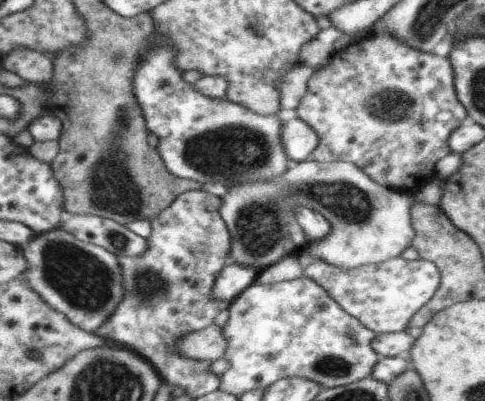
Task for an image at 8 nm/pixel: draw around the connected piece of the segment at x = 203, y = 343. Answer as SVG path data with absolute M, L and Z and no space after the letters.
M211 324L205 330L193 331L176 344L176 352L196 360L221 359L228 349L222 328Z

